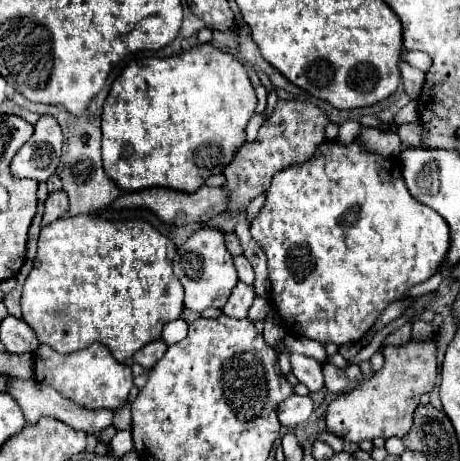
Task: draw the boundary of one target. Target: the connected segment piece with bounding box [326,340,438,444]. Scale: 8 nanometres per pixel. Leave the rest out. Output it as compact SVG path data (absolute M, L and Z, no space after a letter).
M408 342L404 346L386 346L382 350L386 356L384 368L376 372L370 380L364 380L352 392L338 396L326 410L326 432L342 434L346 442L374 440L378 436L402 438L412 426L412 414L420 402L422 394L430 394L436 384L438 364L436 364L436 342Z

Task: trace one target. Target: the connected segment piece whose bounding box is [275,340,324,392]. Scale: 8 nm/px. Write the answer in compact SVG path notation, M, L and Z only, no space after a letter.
M283 340L275 346L279 353L287 354L292 362L292 372L294 376L310 390L322 390L324 388L324 378L322 378L322 364L318 364L314 358L302 356L302 354L288 353L284 347Z

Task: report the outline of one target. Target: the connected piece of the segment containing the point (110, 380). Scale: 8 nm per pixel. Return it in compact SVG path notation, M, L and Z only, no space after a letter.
M40 344L34 352L34 378L36 382L46 382L64 398L70 398L74 404L84 406L88 410L120 408L126 402L128 392L134 384L130 366L116 362L110 350L102 344L92 344L72 354L58 354L50 346Z

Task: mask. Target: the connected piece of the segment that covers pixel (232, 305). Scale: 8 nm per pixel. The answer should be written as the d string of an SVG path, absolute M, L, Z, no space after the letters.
M238 282L226 302L226 306L222 308L222 312L226 316L232 316L232 318L246 318L252 302L256 298L256 290L254 286L248 286L244 282Z

